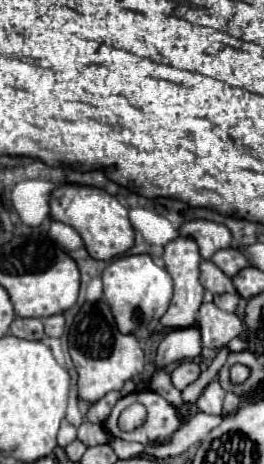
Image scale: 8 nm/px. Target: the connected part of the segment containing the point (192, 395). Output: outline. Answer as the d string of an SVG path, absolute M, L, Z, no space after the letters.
M227 346L223 347L210 366L200 374L199 378L182 391L182 398L185 403L196 403L204 388L225 364L229 353L230 351Z

